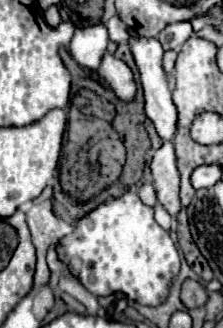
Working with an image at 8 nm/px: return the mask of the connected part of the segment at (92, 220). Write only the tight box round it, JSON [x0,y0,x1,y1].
[56,191,180,307]

